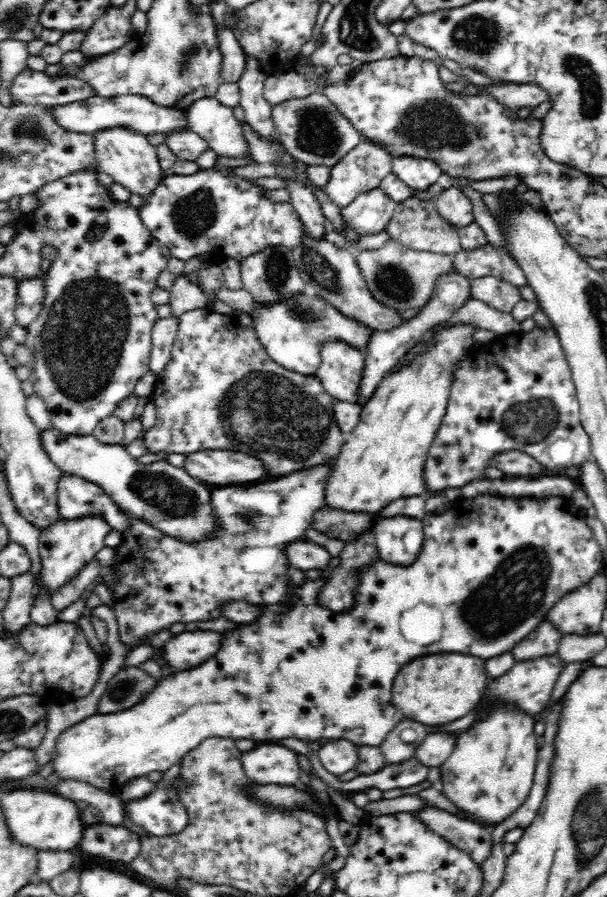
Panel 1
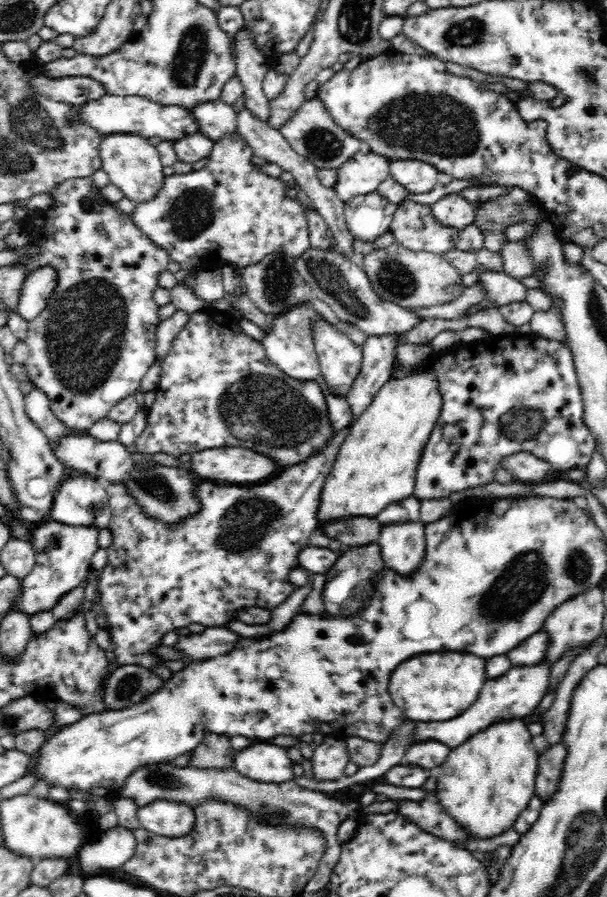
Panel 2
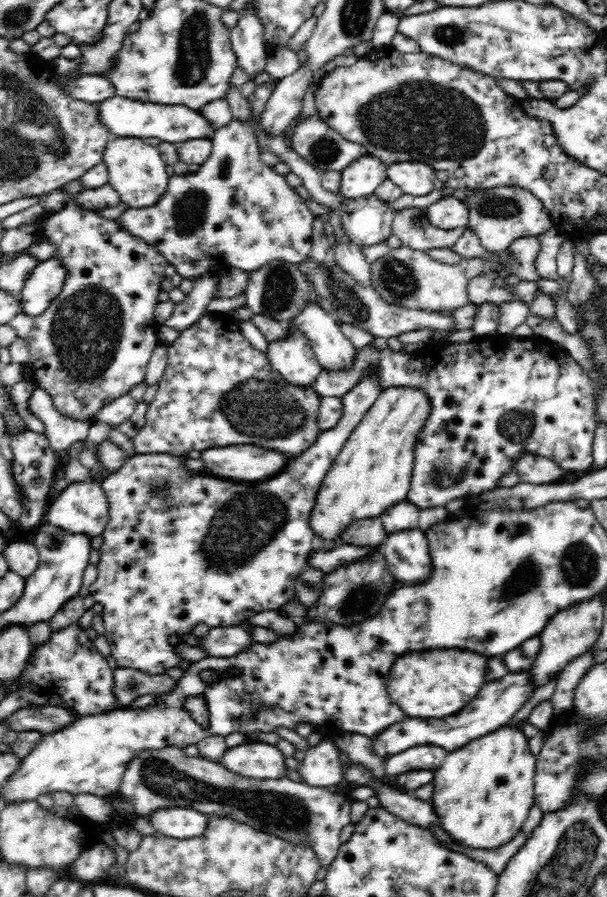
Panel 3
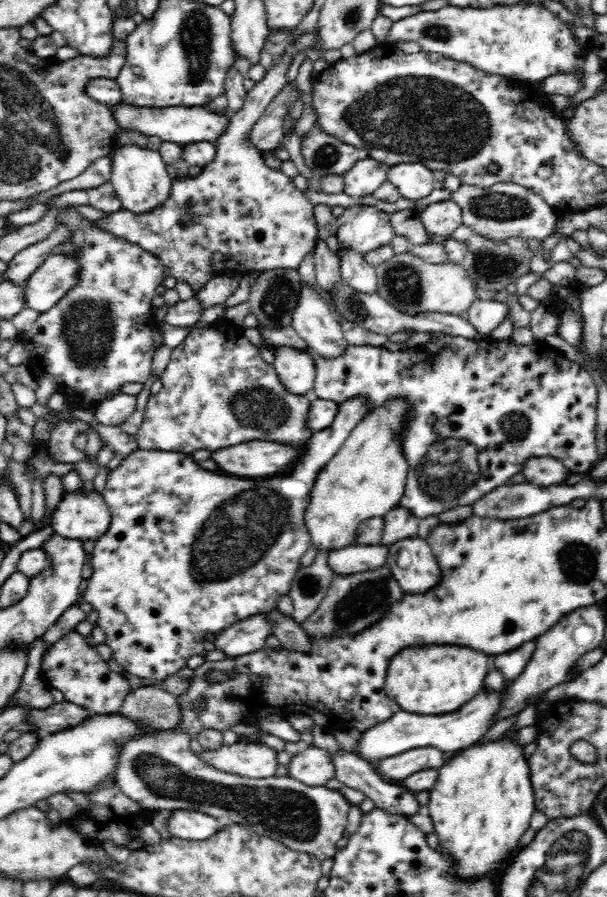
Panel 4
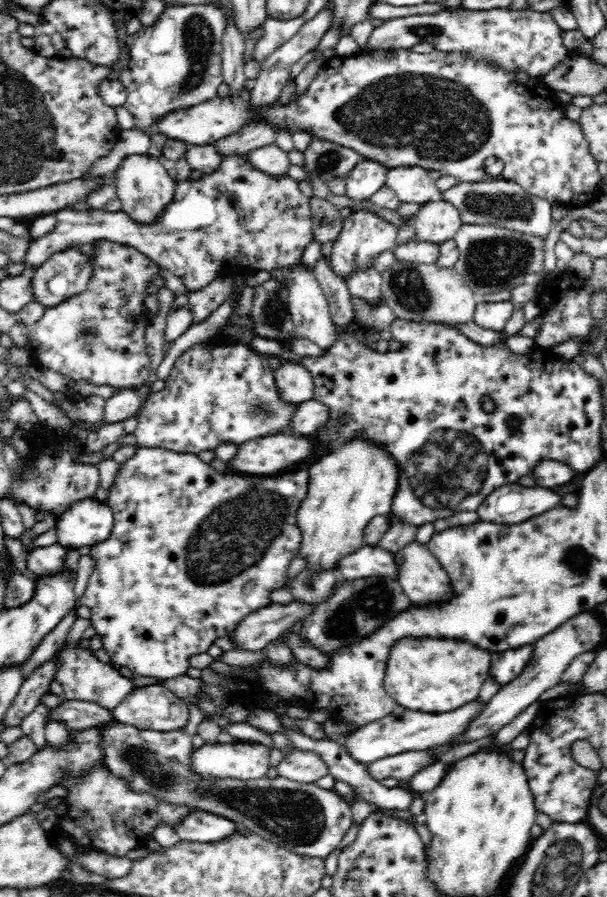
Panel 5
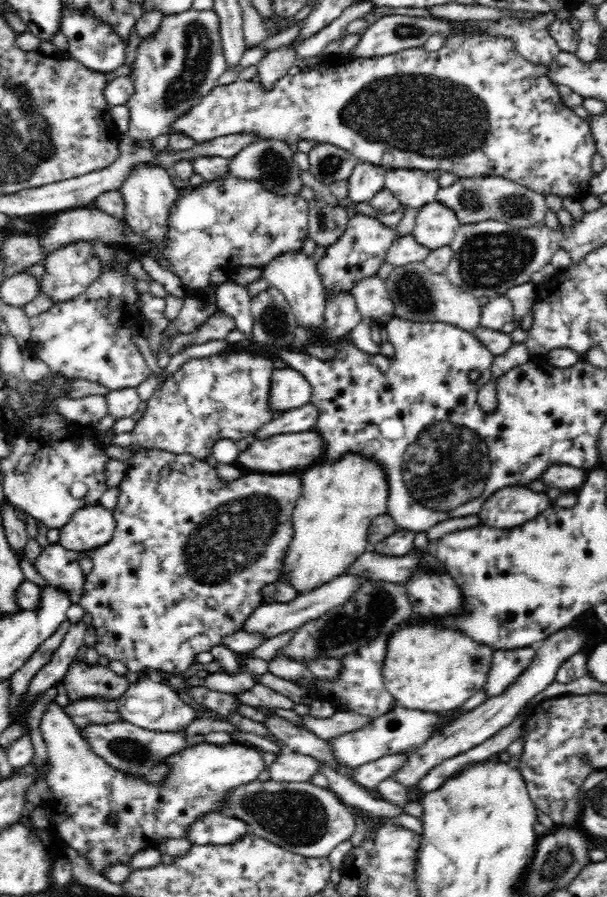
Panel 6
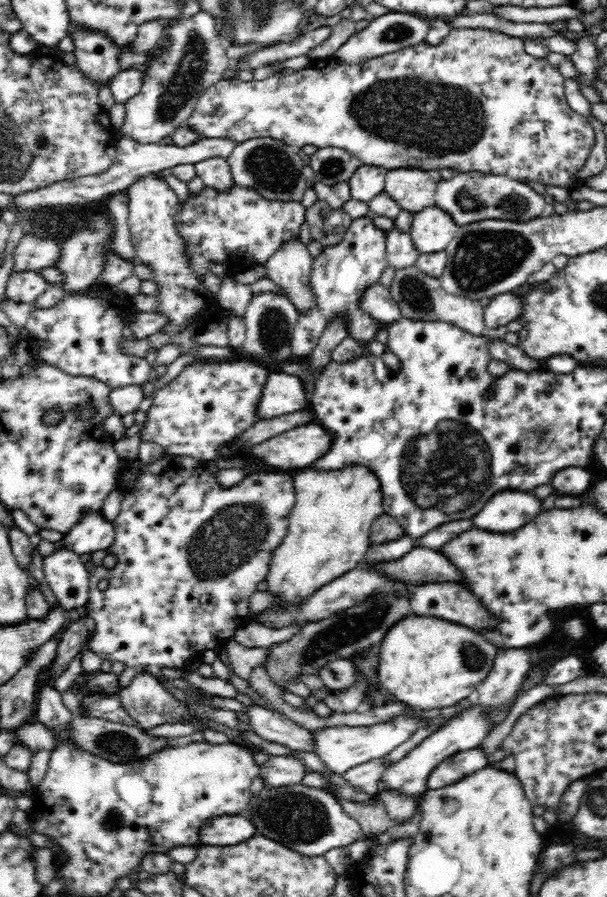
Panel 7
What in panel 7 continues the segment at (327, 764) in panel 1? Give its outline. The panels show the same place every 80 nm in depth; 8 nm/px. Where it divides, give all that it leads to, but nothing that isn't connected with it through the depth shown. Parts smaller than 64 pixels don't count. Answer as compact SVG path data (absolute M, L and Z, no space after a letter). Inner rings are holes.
M282 755L269 757L268 761L260 765L260 774L267 786L288 786L288 784L298 784L308 772L309 766L302 758L292 755Z

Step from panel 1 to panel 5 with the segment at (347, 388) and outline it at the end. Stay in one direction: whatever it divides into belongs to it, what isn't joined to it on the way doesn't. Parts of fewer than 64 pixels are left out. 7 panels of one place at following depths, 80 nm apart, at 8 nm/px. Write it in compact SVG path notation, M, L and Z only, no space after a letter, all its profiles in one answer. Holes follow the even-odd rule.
M300 264L297 267L284 267L283 269L273 270L271 276L279 278L279 280L287 278L287 283L283 285L288 289L288 312L293 322L294 334L312 341L322 349L322 352L328 352L338 342L343 330L332 323L326 295L322 292L320 283L314 277L313 270L306 270Z

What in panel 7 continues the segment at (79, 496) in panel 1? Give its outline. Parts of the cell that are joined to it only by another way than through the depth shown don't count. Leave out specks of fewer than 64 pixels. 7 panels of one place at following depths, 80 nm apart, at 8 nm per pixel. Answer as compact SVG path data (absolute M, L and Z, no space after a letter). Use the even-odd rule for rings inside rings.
M92 510L82 518L68 532L64 532L62 541L66 548L76 554L90 554L108 548L114 542L115 526L104 516L102 510Z

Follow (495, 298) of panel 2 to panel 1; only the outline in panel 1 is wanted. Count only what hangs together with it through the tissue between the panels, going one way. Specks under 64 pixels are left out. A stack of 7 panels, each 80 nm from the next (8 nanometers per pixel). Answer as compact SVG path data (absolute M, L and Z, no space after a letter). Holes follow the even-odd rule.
M496 277L471 279L471 298L480 300L507 314L512 314L514 306L523 298L518 287Z

